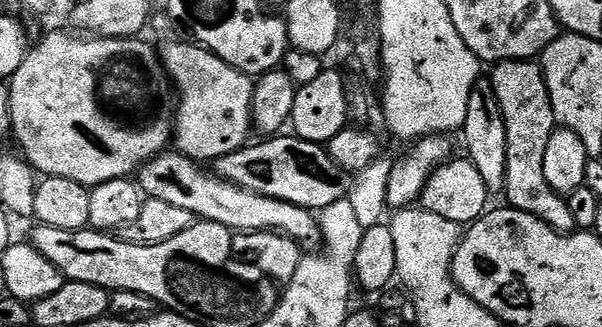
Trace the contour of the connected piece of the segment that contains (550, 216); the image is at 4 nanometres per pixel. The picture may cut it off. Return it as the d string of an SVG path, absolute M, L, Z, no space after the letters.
M507 59L494 64L492 71L495 72L490 72L489 78L493 93L497 93L497 105L501 105L505 117L507 156L503 191L507 195L506 206L529 213L560 233L574 232L573 213L569 213L566 198L557 194L545 178L545 148L557 124L542 66L529 59Z

